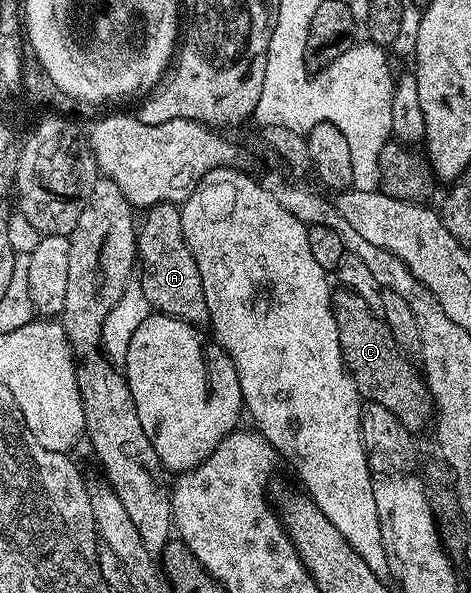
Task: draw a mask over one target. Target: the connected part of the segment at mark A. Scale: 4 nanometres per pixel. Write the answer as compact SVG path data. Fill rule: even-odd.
M154 204L142 213L137 224L137 268L143 271L137 276L137 281L144 291L152 309L158 315L172 316L196 326L206 325L209 321L209 306L205 302L201 270L197 270L197 262L187 245L183 233L183 213L173 204Z

